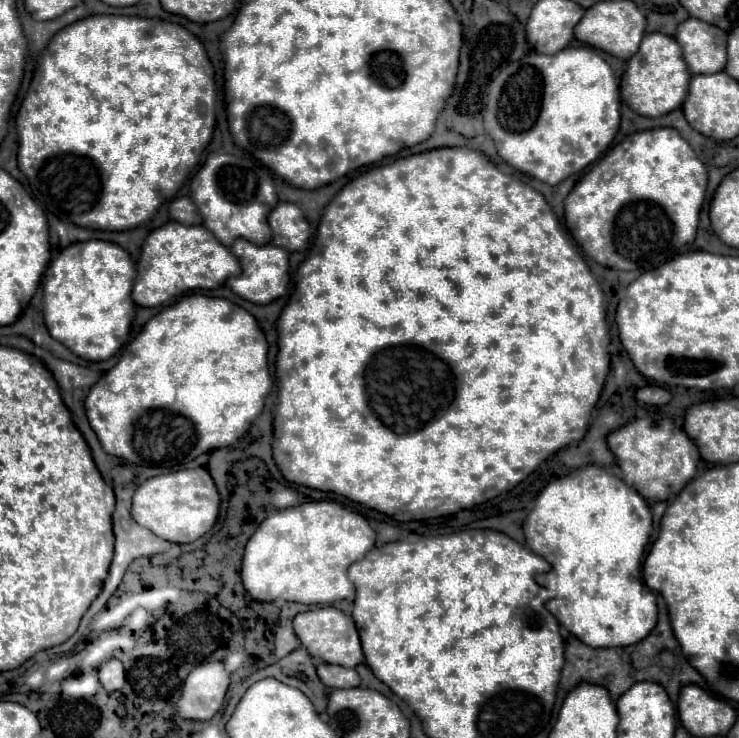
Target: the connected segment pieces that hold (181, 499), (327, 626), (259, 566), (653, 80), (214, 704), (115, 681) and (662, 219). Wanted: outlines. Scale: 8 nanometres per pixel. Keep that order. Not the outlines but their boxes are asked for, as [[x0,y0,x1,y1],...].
[[132,468,220,544],[294,606,364,668],[242,501,374,604],[620,32,690,118],[176,662,228,720],[98,660,126,692],[566,128,706,270]]

